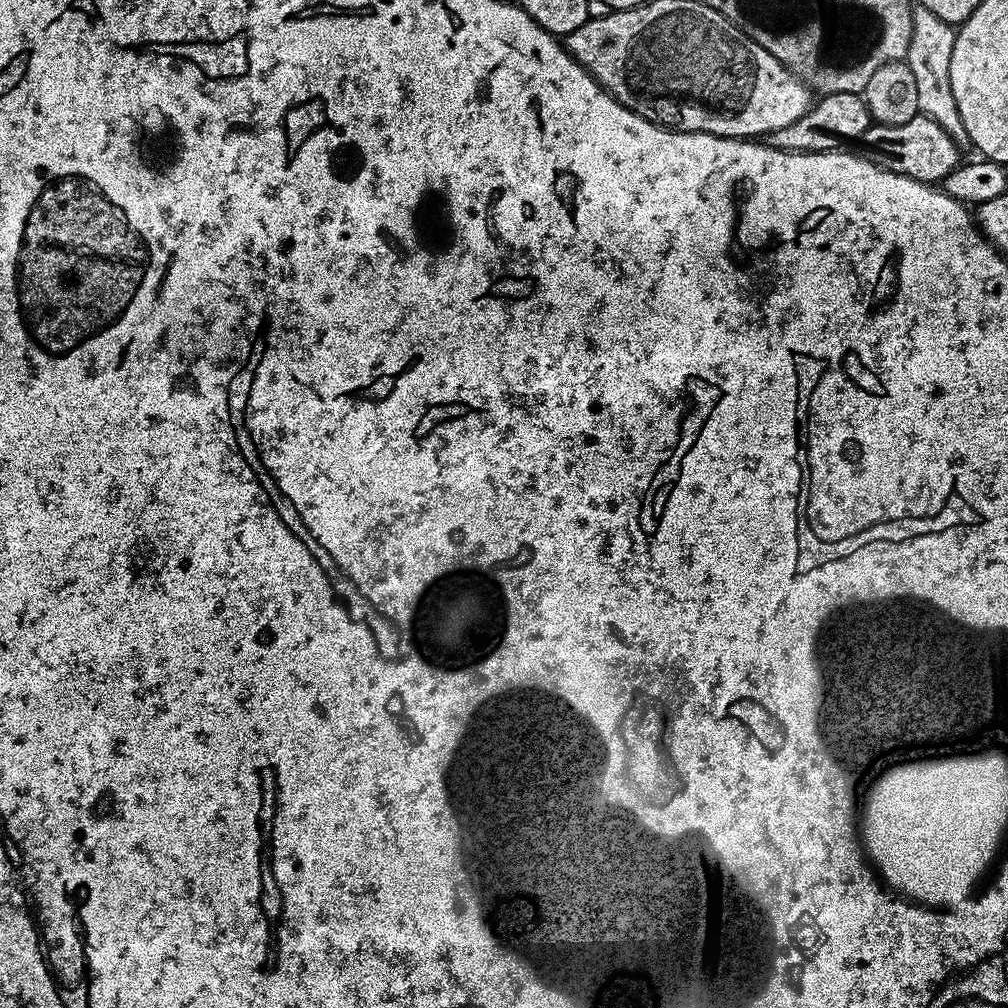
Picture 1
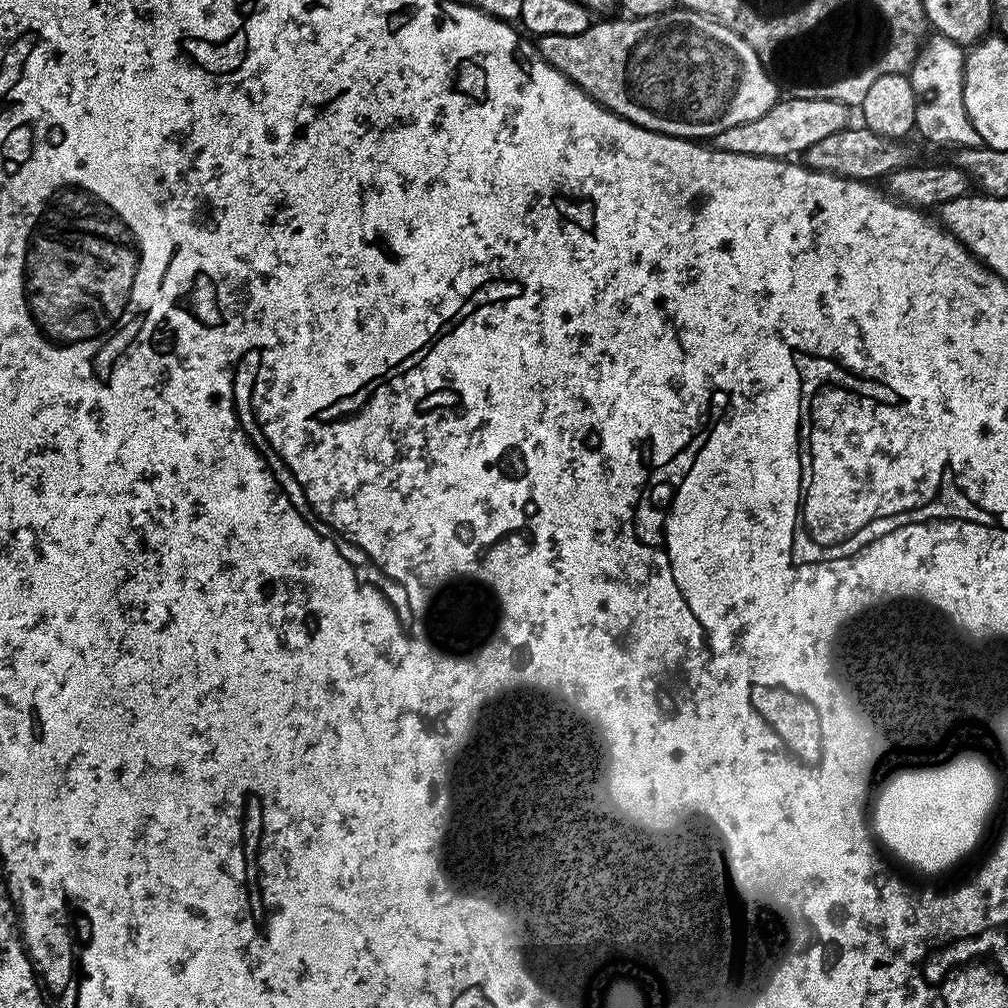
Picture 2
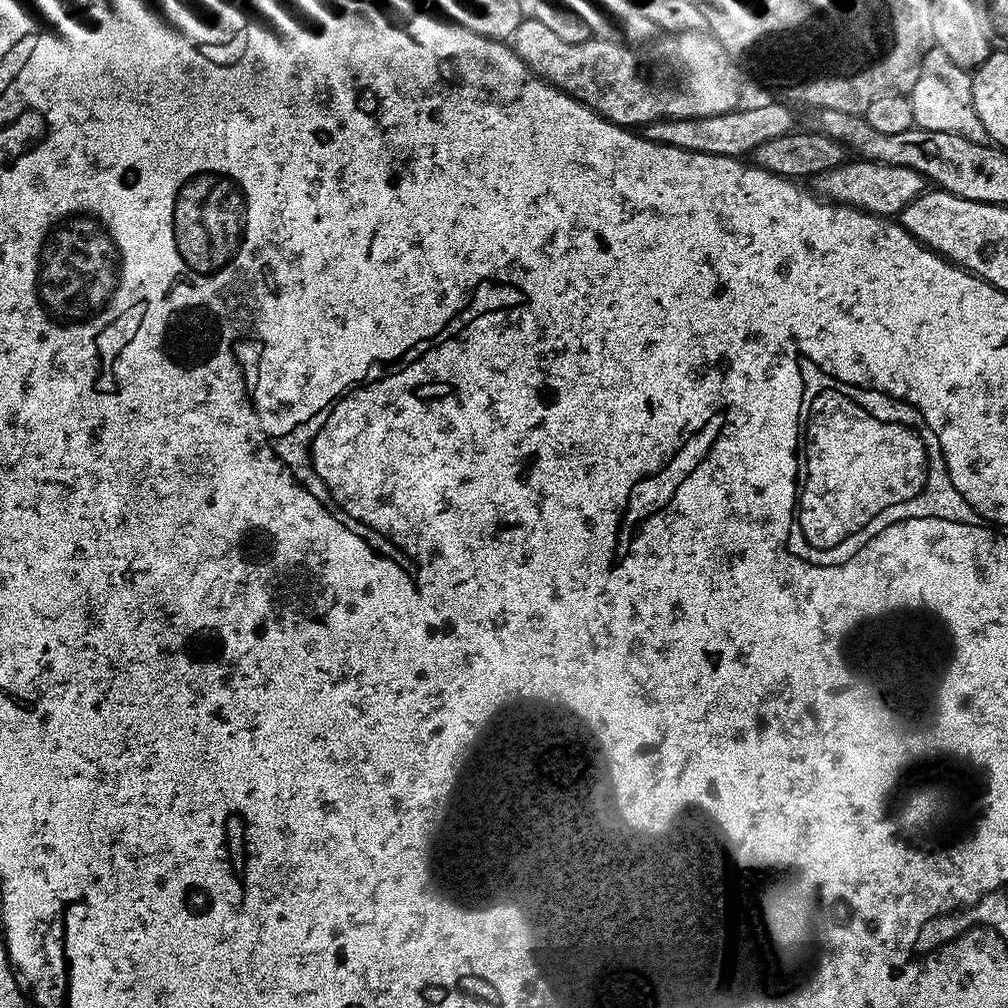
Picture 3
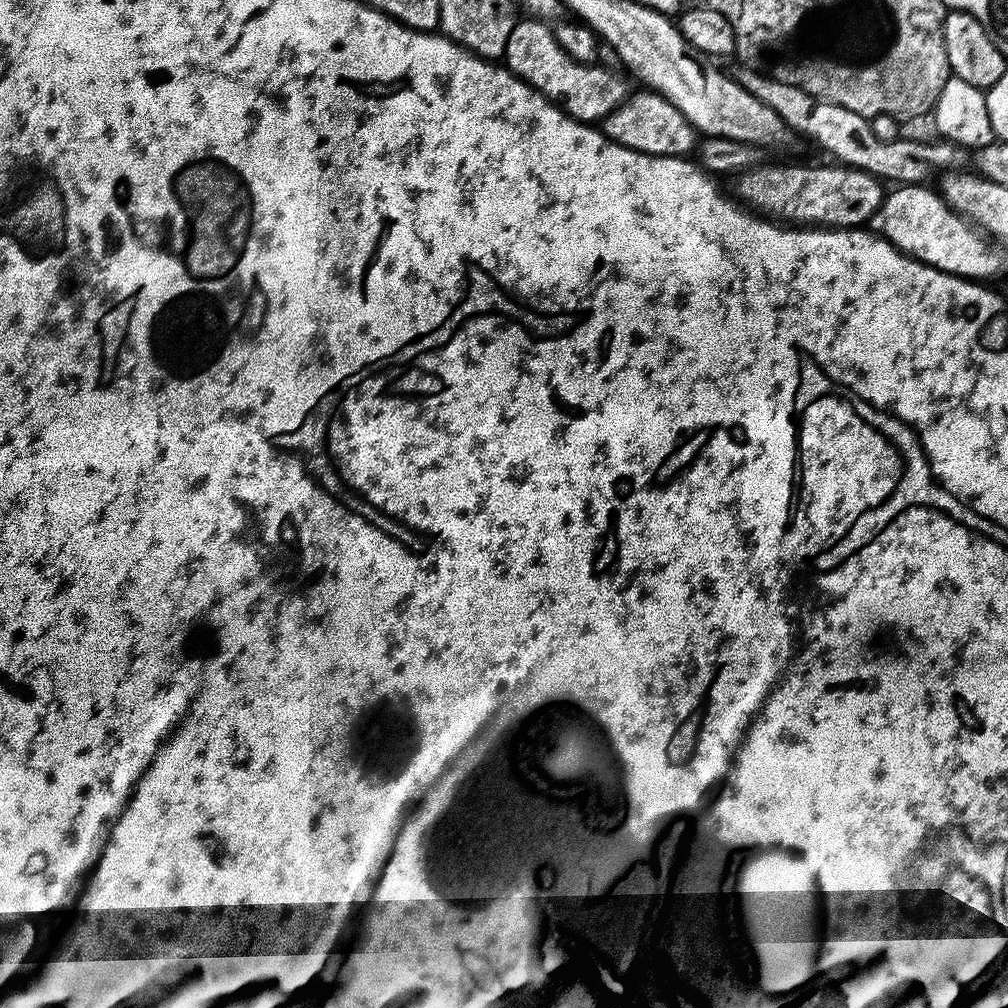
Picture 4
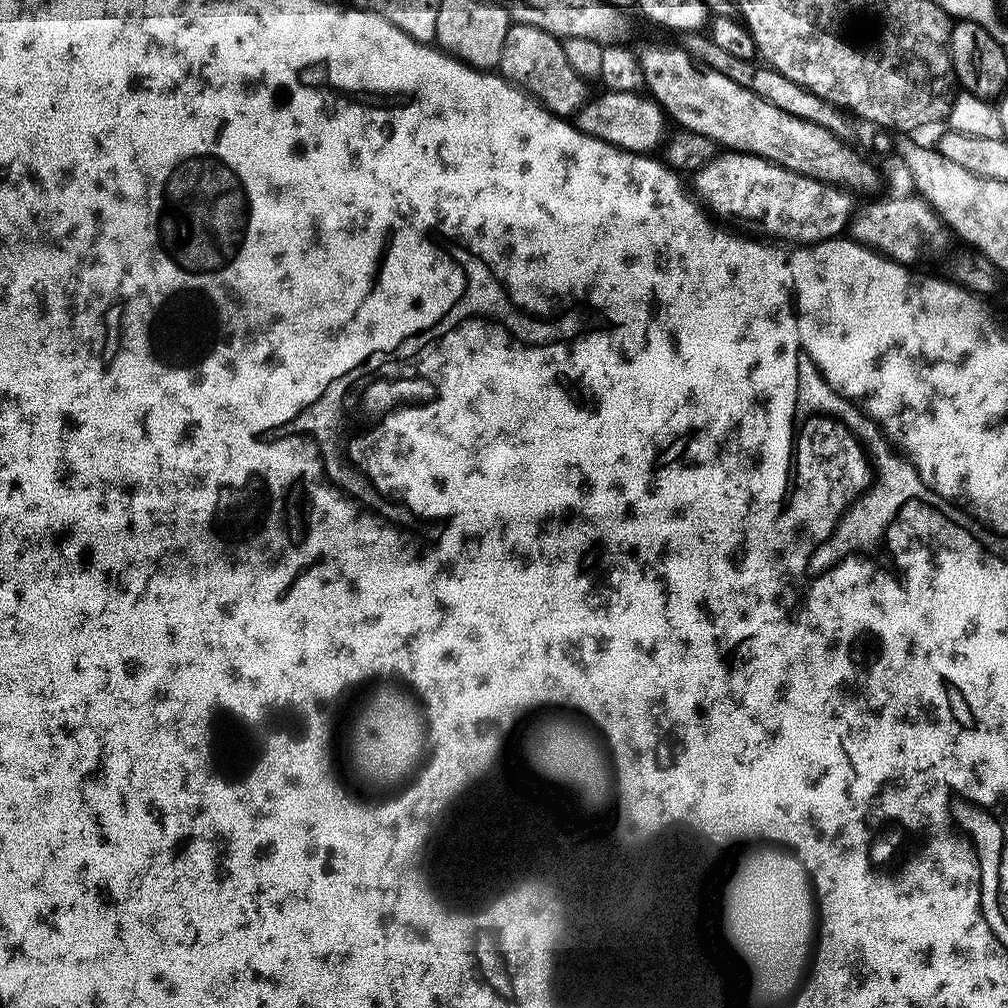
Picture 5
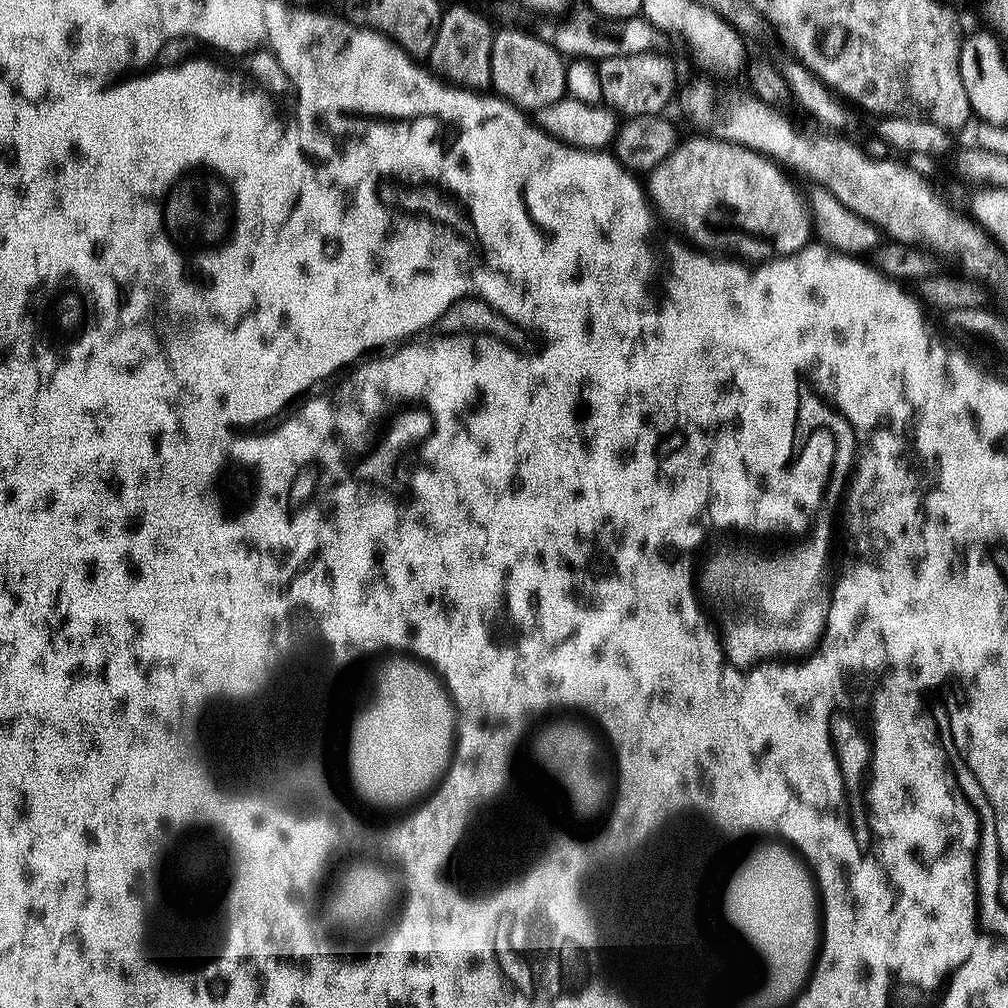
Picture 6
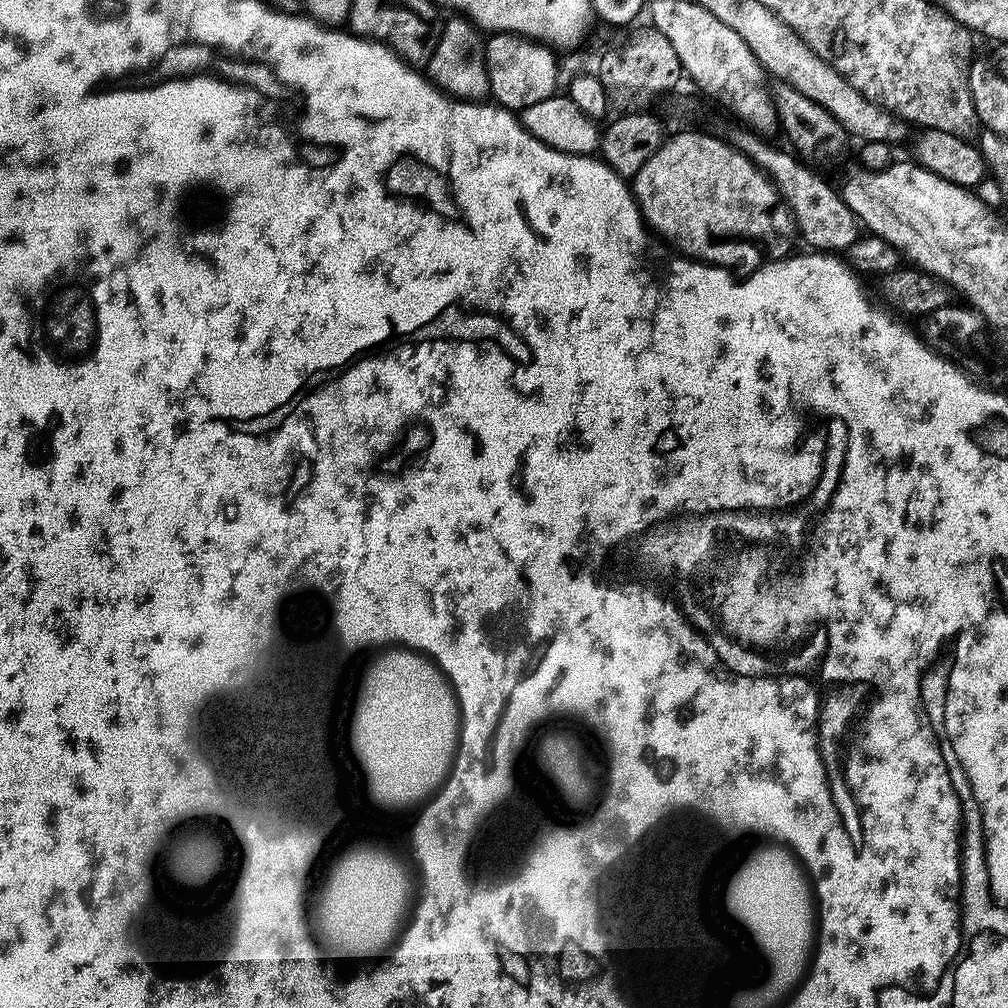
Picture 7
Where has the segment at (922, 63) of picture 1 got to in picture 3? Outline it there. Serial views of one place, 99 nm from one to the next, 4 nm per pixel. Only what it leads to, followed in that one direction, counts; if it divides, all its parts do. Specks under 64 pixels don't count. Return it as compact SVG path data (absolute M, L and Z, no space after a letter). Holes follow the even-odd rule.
M936 54L925 63L918 82L912 87L910 99L915 127L925 128L927 132L962 134L962 138L970 138L970 142L989 143L986 126L982 126L982 118L978 118L972 104L972 76L947 56Z

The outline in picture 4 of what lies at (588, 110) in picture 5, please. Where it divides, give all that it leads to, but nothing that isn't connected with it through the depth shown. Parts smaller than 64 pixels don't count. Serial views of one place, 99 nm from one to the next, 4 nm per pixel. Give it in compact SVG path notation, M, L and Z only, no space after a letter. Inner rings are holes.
M640 90L640 93L629 95L622 106L604 117L602 131L615 144L626 146L635 152L651 156L682 156L687 157L688 151L695 149L698 144L696 128L664 96L651 90Z

